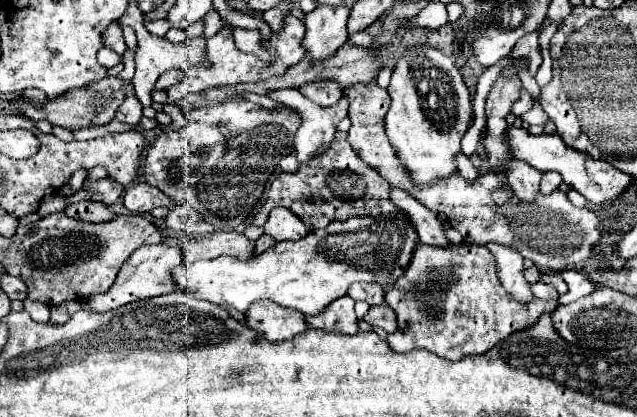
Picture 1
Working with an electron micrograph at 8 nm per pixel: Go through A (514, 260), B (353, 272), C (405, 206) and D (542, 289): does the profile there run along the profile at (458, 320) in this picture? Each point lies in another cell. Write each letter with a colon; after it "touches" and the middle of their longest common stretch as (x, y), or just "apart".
A: touches (501, 283)
B: touches (406, 268)
C: touches (433, 245)
D: touches (546, 299)

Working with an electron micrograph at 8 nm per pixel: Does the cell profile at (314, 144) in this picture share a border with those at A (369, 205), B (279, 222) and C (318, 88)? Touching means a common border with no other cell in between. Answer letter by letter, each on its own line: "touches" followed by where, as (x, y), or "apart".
A: touches (314, 158)
B: apart
C: touches (316, 102)

